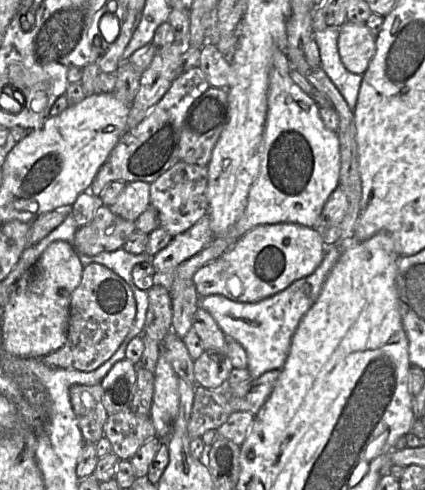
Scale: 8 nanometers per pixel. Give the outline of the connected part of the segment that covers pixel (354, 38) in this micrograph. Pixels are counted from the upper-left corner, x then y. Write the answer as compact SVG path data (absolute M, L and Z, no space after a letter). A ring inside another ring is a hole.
M346 21L339 29L338 51L344 67L363 75L375 55L376 37L366 24Z

